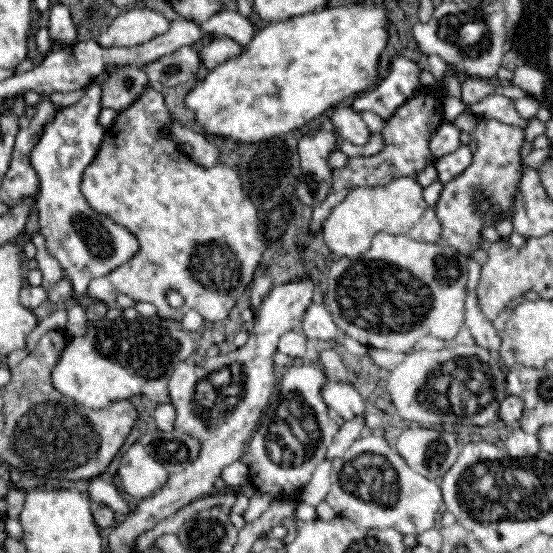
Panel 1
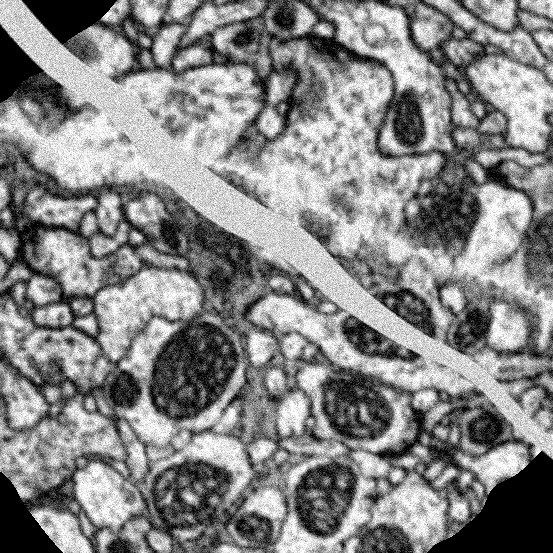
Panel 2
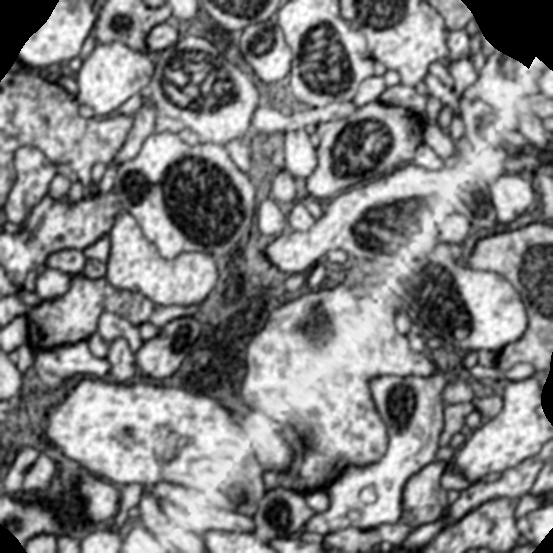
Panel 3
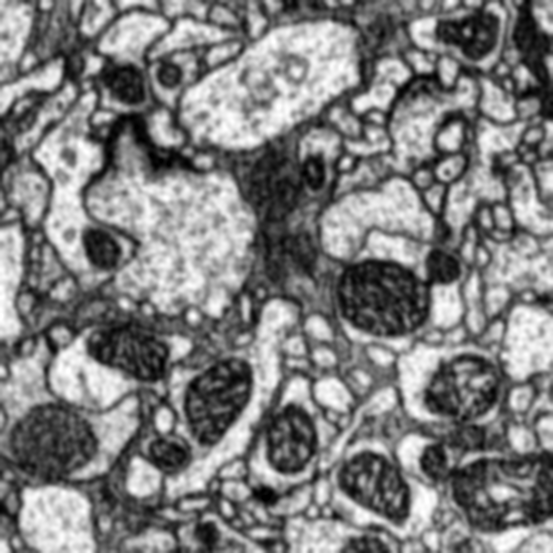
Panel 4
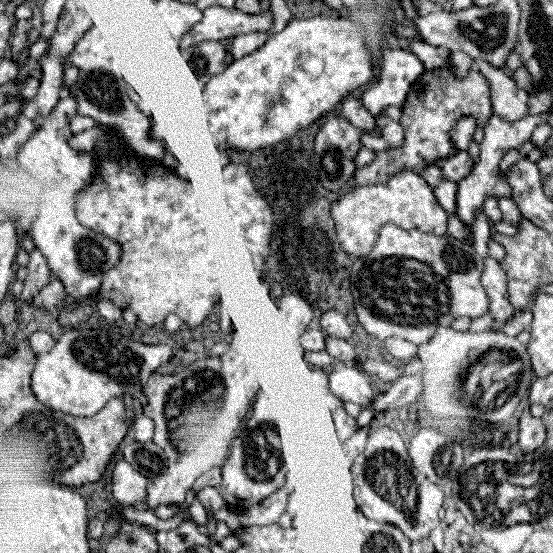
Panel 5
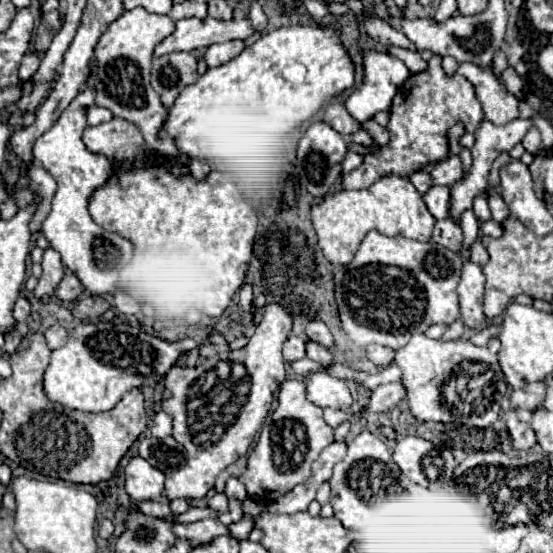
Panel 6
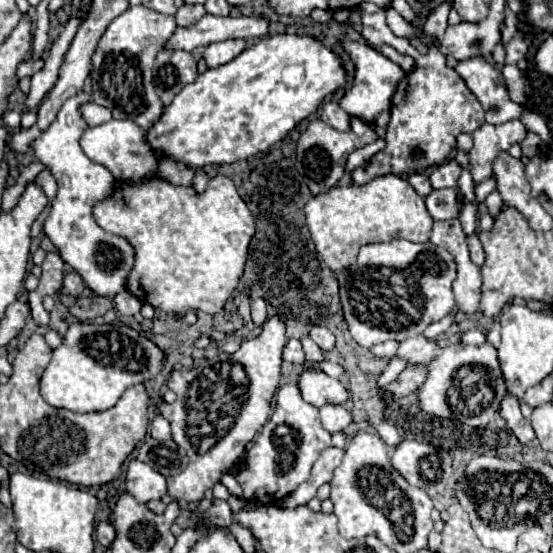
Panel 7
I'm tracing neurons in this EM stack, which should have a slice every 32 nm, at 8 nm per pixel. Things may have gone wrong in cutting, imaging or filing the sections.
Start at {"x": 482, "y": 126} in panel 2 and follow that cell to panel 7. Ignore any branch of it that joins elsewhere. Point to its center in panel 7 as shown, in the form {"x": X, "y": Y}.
{"x": 16, "y": 314}

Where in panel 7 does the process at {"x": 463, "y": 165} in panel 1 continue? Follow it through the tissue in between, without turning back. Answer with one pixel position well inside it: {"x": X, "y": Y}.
{"x": 446, "y": 176}

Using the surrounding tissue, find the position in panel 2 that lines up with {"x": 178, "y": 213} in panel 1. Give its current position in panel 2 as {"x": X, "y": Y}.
{"x": 329, "y": 151}

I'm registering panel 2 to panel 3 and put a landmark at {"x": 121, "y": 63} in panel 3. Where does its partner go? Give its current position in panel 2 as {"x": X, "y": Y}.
{"x": 116, "y": 511}

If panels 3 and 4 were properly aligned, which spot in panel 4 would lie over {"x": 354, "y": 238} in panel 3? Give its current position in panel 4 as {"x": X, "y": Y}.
{"x": 241, "y": 363}

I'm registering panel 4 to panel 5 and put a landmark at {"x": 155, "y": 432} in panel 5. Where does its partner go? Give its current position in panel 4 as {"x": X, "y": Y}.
{"x": 175, "y": 425}

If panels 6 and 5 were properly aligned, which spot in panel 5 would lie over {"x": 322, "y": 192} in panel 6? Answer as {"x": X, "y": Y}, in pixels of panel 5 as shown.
{"x": 339, "y": 186}

